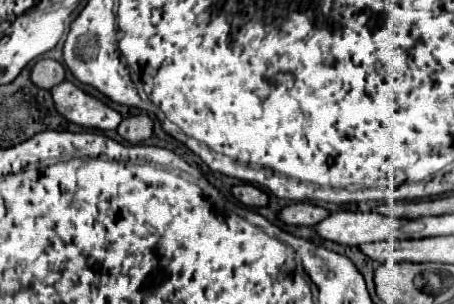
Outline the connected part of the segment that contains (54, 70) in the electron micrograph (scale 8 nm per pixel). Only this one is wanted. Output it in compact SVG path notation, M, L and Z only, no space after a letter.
M37 60L31 68L31 80L39 86L49 90L51 86L57 86L65 80L65 70L55 60Z

